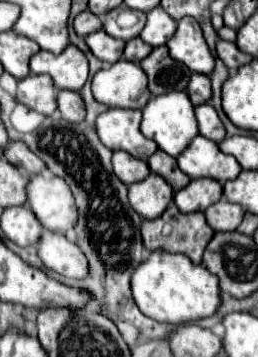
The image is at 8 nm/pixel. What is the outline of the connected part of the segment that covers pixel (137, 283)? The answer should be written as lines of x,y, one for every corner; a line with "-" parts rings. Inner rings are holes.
152,251
150,257
138,265
132,275
132,295
146,317
172,325
206,319
220,307
218,279
214,279
206,267
194,265
188,257
166,251

